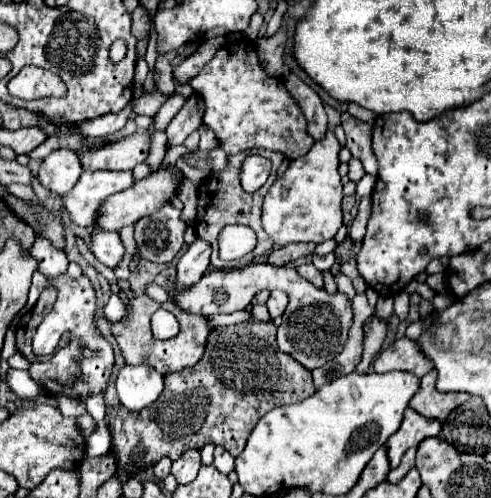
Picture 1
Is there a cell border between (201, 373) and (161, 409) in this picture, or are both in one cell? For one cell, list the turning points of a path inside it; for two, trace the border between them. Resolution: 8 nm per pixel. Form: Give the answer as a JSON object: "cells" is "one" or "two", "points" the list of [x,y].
{"cells":"one","points":[[189,390]]}

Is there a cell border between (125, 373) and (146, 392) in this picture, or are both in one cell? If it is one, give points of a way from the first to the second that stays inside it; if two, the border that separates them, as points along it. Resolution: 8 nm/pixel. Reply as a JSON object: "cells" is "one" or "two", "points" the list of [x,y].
{"cells":"one","points":[[137,392]]}

